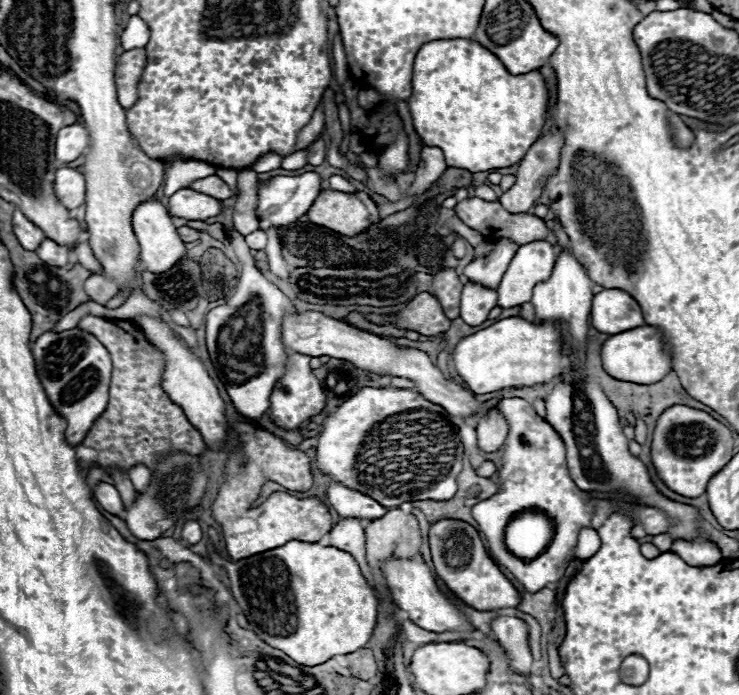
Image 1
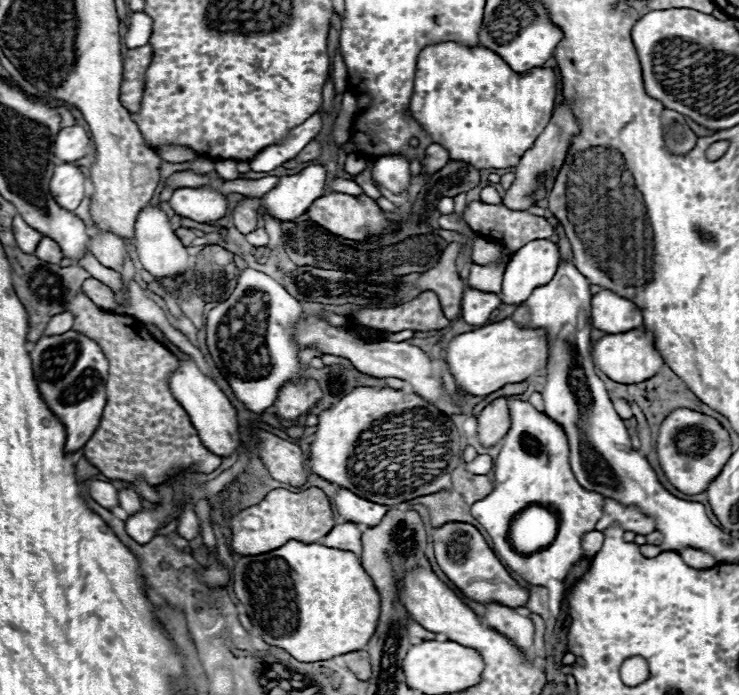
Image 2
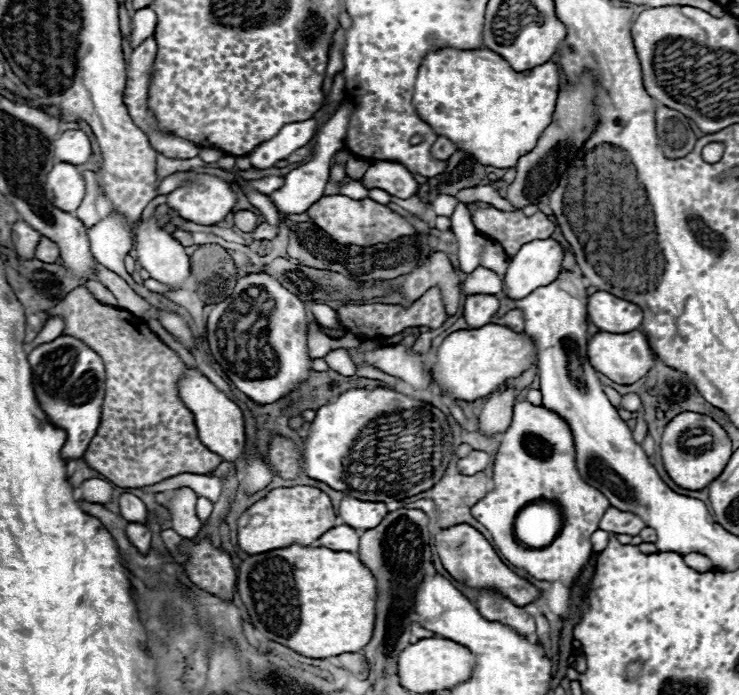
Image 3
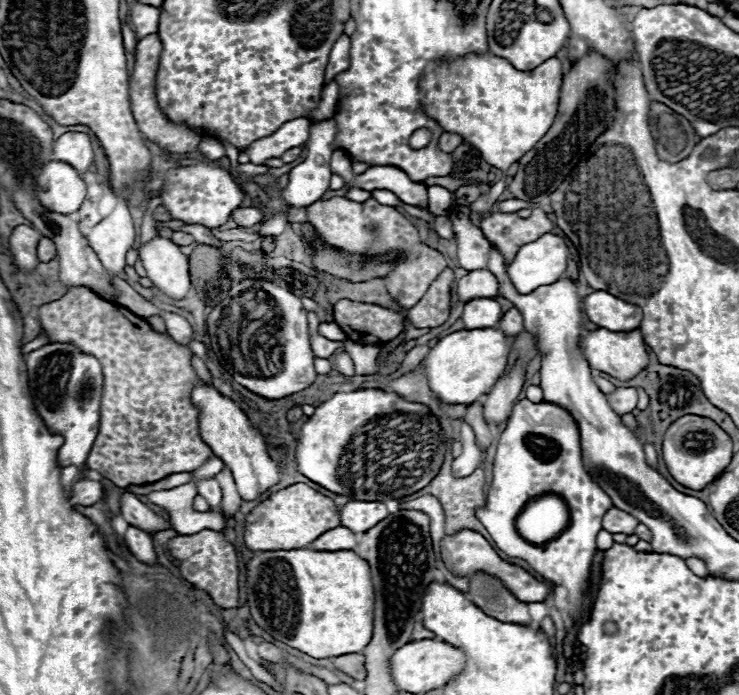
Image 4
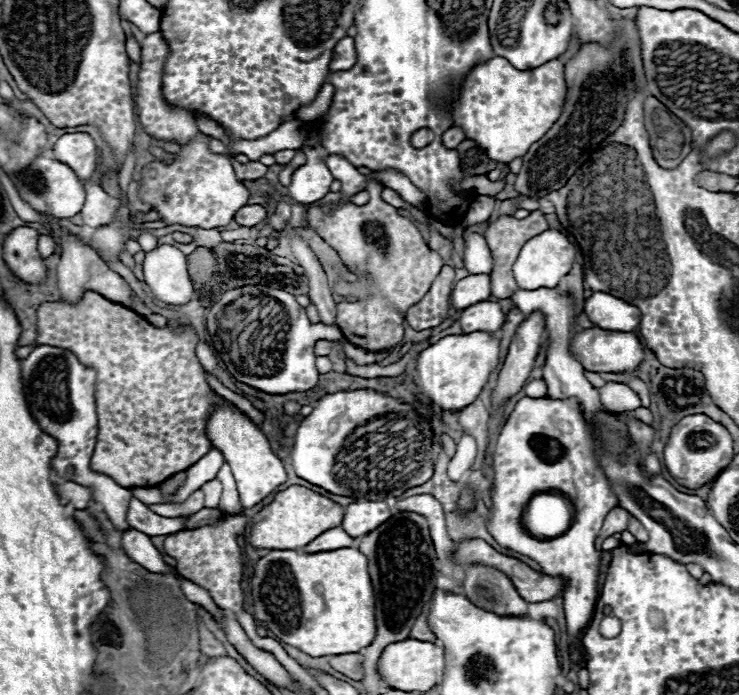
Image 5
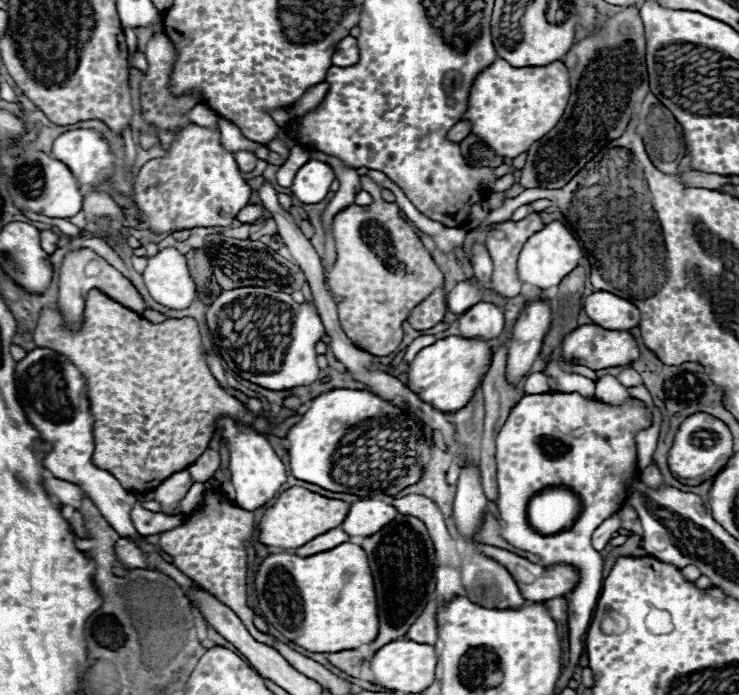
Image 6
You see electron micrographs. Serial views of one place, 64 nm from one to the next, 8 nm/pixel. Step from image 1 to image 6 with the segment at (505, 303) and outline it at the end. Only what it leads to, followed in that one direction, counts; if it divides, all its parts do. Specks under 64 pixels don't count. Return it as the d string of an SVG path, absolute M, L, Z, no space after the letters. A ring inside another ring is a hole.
M550 222L544 226L544 230L540 230L528 238L528 242L524 244L524 248L520 252L516 272L518 272L518 278L522 284L530 284L530 286L546 290L546 288L558 286L562 282L562 278L566 274L570 274L578 266L580 258L584 257L585 252L580 240L576 240L572 230L566 228L564 222Z

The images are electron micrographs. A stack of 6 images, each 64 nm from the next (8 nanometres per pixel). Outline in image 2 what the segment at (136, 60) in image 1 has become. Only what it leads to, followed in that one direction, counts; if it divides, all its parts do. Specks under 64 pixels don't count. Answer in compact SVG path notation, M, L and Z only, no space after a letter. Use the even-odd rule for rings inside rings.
M146 44L144 48L128 50L122 60L122 88L120 88L120 102L130 112L140 108L142 92L144 92L144 74L152 58L152 48Z

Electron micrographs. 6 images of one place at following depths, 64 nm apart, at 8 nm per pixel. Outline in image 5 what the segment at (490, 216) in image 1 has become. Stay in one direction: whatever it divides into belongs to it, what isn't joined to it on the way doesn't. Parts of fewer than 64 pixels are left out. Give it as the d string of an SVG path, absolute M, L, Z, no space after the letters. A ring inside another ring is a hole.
M534 210L530 212L528 218L524 220L516 220L514 216L500 216L498 220L490 220L488 222L488 228L484 232L486 236L486 242L492 250L492 256L494 256L494 270L492 270L492 290L494 290L494 296L496 298L510 298L514 290L518 290L518 284L512 276L512 264L516 262L516 256L520 252L520 248L534 236L542 234L544 230L548 230L548 222L544 218L544 214L540 210Z

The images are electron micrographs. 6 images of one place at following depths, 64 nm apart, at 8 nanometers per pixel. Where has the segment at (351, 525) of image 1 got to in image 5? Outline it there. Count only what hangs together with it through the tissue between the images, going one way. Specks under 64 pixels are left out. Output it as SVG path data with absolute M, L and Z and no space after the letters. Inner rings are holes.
M332 528L328 532L322 532L308 546L304 546L302 552L326 552L326 550L338 550L338 548L350 548L350 546L354 546L354 538L348 536L342 528Z

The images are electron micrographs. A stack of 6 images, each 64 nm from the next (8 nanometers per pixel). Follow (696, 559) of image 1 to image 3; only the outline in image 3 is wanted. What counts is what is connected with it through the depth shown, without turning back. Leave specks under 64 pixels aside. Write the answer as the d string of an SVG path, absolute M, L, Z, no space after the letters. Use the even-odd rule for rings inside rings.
M690 552L690 554L686 554L686 556L684 556L684 562L686 562L690 568L698 570L698 572L708 572L708 570L714 568L712 562L710 562L704 554L698 554L698 552Z

